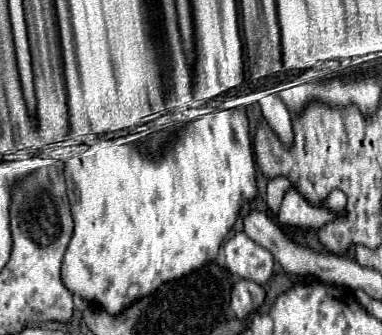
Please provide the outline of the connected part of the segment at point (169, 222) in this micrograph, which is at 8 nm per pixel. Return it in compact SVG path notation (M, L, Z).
M245 80L239 88L234 88L234 95L229 90L211 100L200 101L193 96L187 108L179 102L177 108L172 105L167 113L195 110L201 106L211 108L211 114L203 114L191 122L169 120L167 126L163 126L165 114L135 128L126 136L99 140L93 146L52 146L38 155L47 160L47 165L39 168L47 168L57 162L65 166L74 229L63 258L61 278L73 294L99 304L109 314L119 314L133 300L151 294L155 286L191 274L191 270L199 270L199 266L217 258L219 246L239 218L241 208L257 198L257 172L249 136L247 106L256 103L255 91L261 91L261 95L265 93L260 88L251 87L253 84Z

